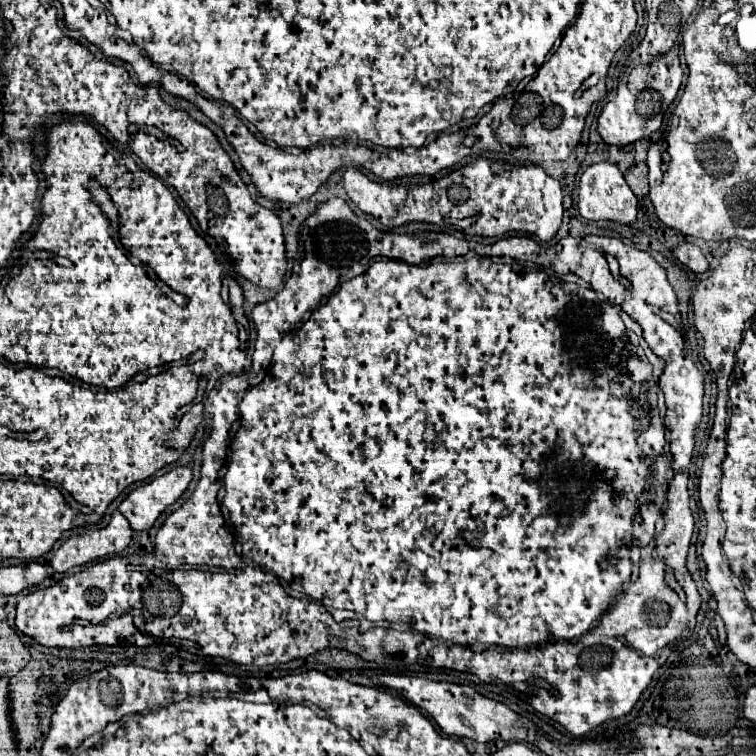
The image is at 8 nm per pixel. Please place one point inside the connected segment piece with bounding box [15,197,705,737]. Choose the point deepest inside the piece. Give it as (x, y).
(464, 446)

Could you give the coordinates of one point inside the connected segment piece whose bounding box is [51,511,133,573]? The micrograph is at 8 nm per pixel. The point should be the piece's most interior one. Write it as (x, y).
(115, 536)

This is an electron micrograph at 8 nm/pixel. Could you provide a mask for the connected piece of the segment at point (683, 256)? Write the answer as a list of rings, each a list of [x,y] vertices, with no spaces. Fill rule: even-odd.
[[[687,241],[679,243],[673,249],[673,255],[679,259],[679,263],[683,263],[693,273],[703,273],[709,269],[709,263],[707,263],[705,255],[701,253],[701,247],[695,243],[687,243]]]

